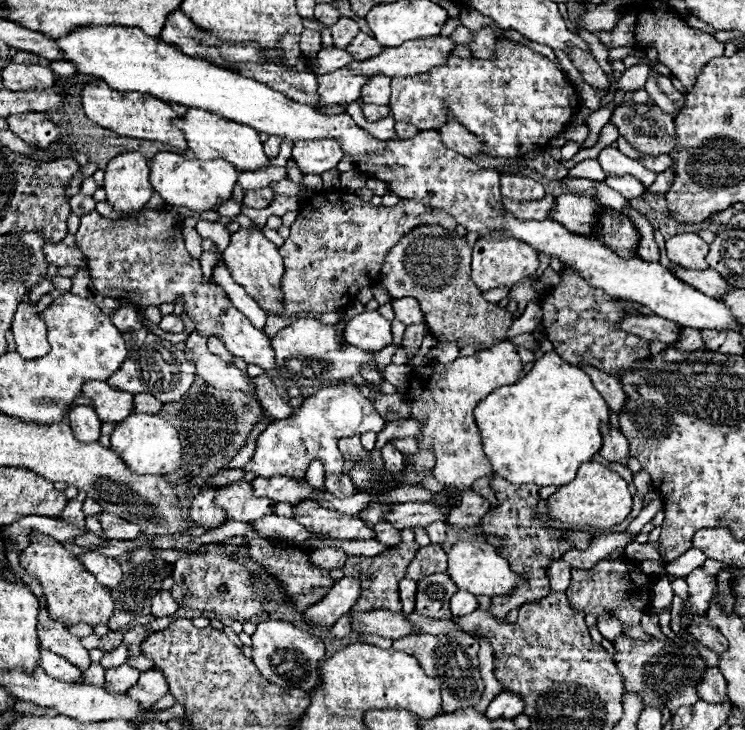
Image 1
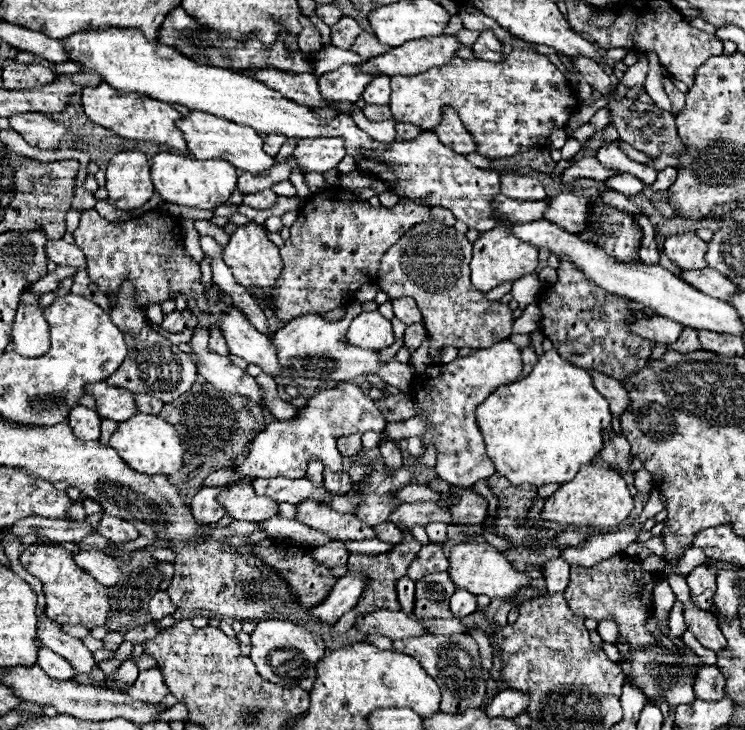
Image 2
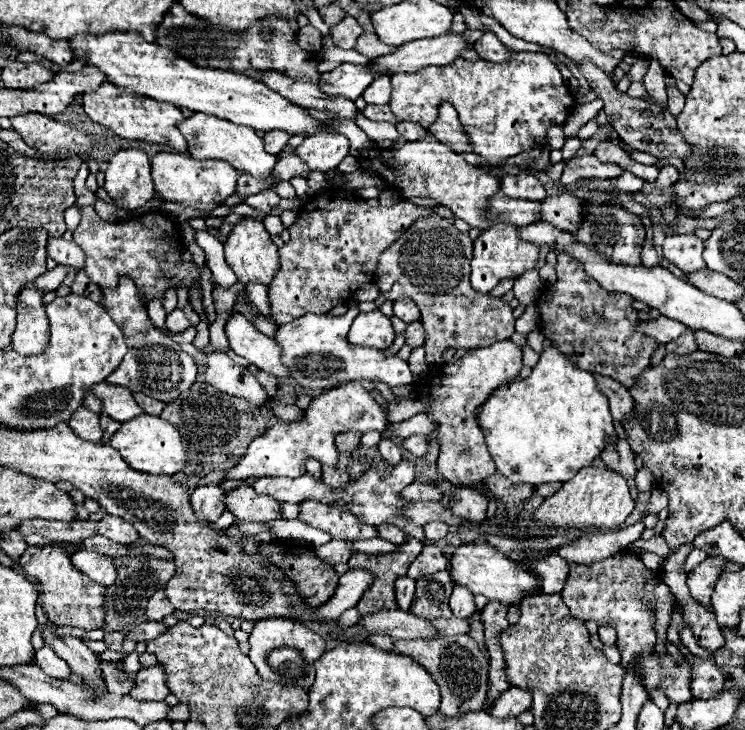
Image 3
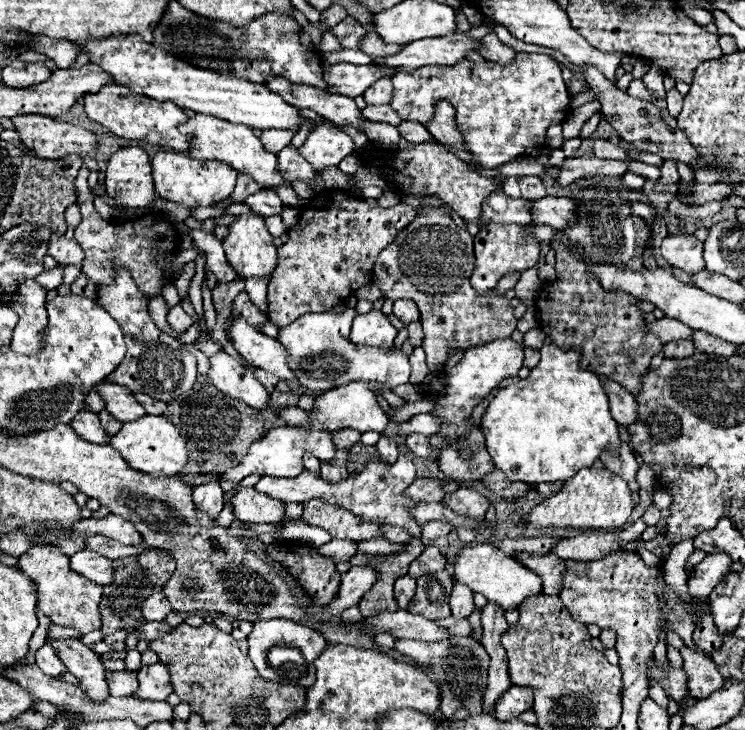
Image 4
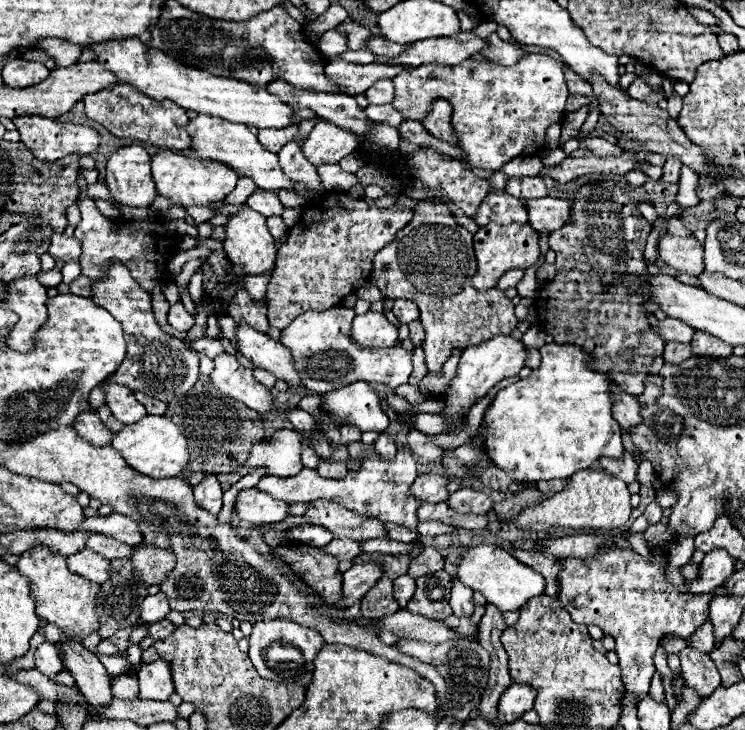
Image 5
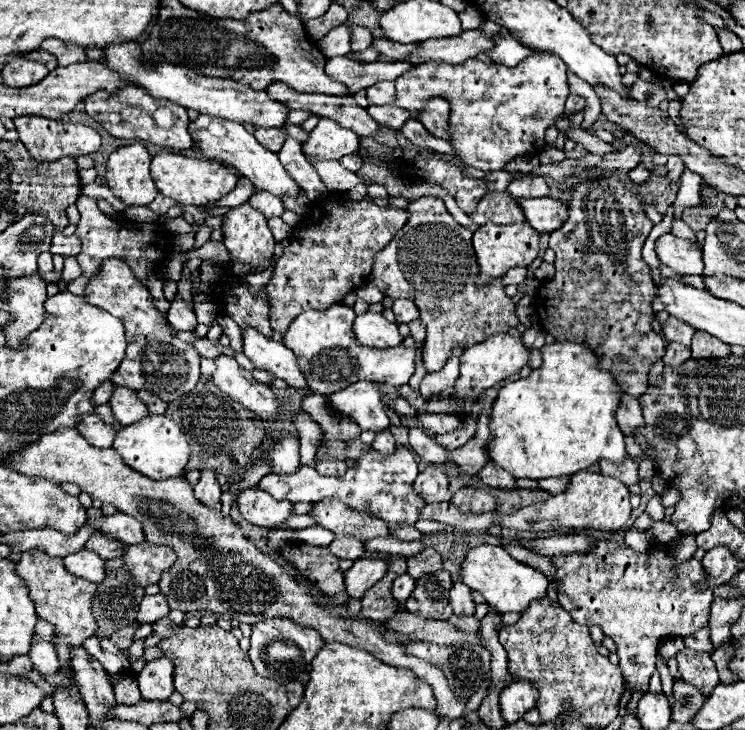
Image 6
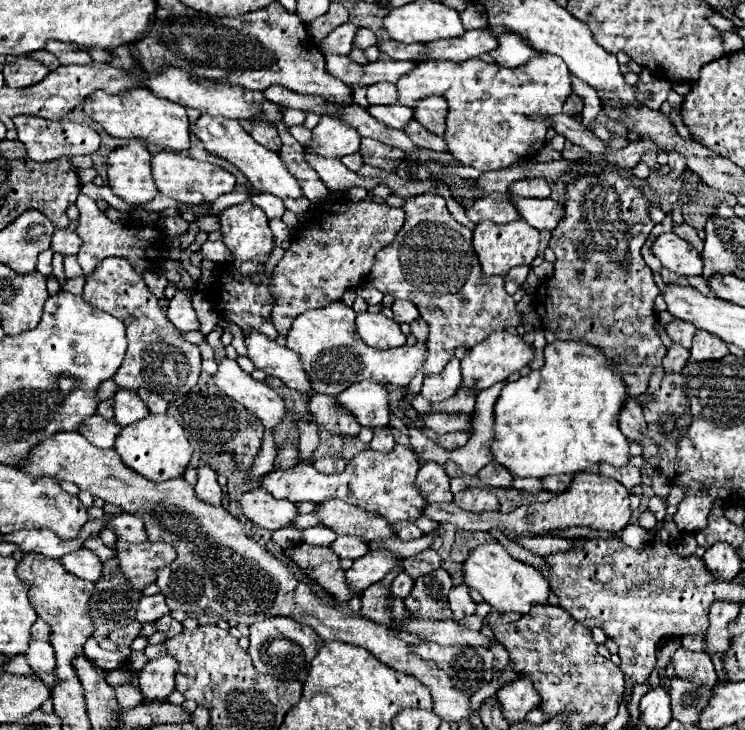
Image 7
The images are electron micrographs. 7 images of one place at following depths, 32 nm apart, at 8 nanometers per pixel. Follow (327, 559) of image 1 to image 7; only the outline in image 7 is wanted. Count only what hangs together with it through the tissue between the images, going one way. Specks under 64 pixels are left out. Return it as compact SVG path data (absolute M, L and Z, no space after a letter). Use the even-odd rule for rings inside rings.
M338 536L330 548L340 556L340 558L350 558L350 560L356 560L360 556L364 556L368 552L368 544L362 542L360 538L356 536Z

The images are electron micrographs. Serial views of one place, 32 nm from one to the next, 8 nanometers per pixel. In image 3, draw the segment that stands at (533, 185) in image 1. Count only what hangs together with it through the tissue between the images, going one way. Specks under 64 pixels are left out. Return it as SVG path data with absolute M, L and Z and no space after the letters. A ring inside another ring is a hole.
M518 174L518 176L502 176L502 192L510 198L520 200L544 200L546 190L536 176Z

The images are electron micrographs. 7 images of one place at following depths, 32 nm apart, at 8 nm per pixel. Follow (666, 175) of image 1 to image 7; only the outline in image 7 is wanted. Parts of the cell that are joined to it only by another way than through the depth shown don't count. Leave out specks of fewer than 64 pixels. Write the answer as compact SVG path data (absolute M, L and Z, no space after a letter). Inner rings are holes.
M670 152L668 156L670 156L670 160L668 160L668 168L670 168L668 176L670 176L670 178L680 178L680 176L682 176L682 172L686 170L684 156L680 156L678 152Z

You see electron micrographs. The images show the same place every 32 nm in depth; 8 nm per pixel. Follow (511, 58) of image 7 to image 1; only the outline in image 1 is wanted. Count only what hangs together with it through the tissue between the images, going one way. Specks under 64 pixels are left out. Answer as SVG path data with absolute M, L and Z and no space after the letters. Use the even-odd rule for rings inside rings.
M490 26L486 28L480 28L480 30L474 30L472 32L474 38L472 42L468 42L468 50L472 52L472 56L476 58L490 58L494 56L494 44L496 44L496 34Z

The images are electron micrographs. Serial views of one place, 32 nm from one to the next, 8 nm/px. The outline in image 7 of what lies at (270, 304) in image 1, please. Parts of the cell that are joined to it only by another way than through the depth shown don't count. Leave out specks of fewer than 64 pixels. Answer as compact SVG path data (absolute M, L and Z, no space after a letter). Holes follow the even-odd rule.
M250 200L230 206L224 214L220 214L220 226L224 236L222 242L236 260L264 264L266 256L274 250L268 218L260 212L260 208L252 206Z

